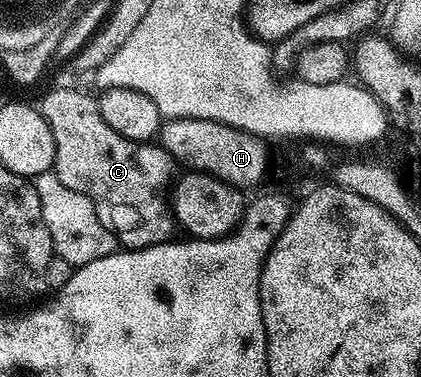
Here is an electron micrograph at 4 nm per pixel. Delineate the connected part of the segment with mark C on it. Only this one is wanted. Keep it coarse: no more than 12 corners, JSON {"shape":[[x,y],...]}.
{"shape":[[52,89],[38,108],[56,177],[86,195],[125,250],[178,229],[174,160]]}

